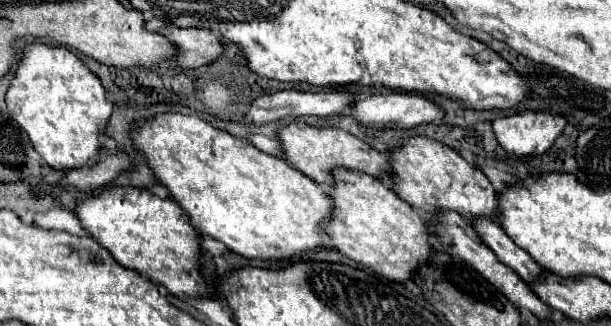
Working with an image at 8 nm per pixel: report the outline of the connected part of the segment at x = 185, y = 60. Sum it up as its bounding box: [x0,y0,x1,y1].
[160,25,226,69]

